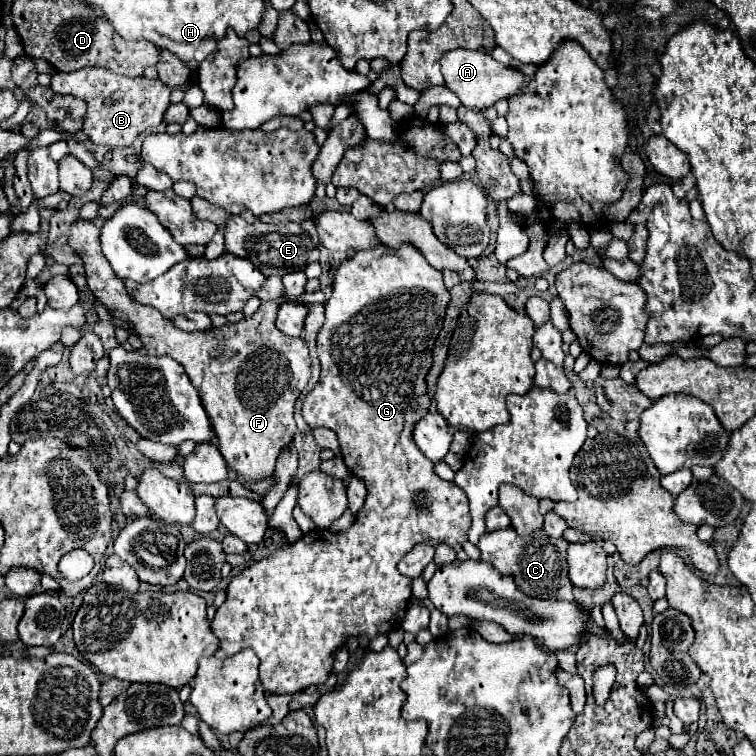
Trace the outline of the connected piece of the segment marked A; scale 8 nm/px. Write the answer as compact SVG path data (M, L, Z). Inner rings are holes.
M463 48L449 50L443 54L441 72L445 76L447 88L459 96L461 104L469 106L469 108L477 108L477 110L491 108L491 106L495 106L495 102L515 96L517 92L521 92L521 86L525 82L525 76L515 66L505 66L505 64L493 60L485 52L475 52L475 50Z

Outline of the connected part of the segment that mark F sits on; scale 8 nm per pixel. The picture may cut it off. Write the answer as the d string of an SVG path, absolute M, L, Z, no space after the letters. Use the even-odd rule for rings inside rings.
M77 218L67 238L69 246L83 258L93 296L105 306L113 306L115 318L131 320L149 356L171 356L183 364L211 418L217 446L237 476L255 482L273 474L279 452L291 444L297 432L293 418L295 400L311 378L305 340L291 338L275 326L277 310L283 300L263 302L253 316L245 316L235 324L227 322L221 328L213 326L213 330L183 332L171 326L157 310L129 298L123 280L113 274L109 260L101 252L99 236L101 228L91 220Z

